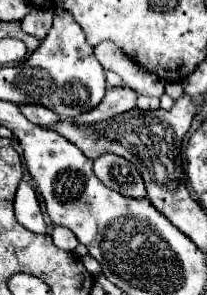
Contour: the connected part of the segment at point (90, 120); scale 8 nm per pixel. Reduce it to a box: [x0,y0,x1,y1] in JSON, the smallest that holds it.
[76,86,136,124]

